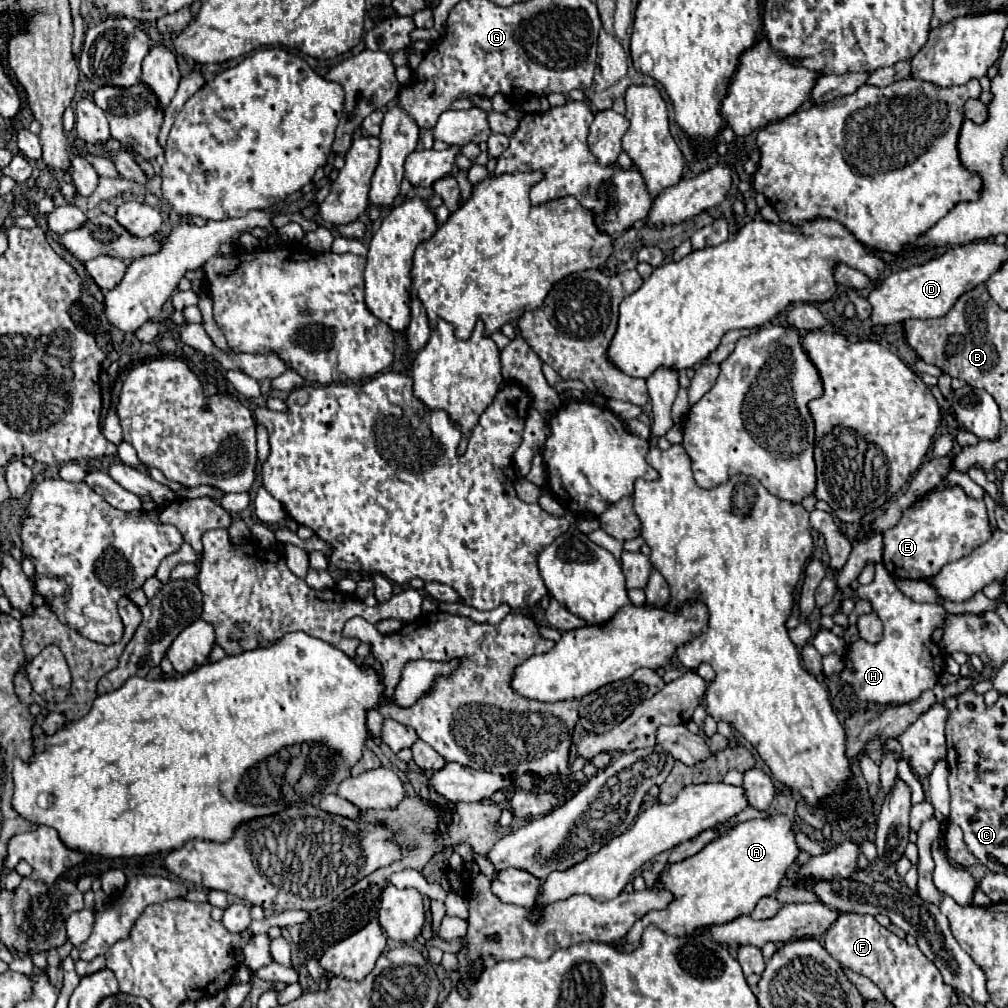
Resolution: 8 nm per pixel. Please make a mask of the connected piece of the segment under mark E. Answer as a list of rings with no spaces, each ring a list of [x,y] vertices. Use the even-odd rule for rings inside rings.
[[[942,480],[936,488],[908,506],[896,526],[884,532],[884,566],[894,578],[928,580],[946,564],[974,552],[974,548],[988,542],[990,536],[992,528],[988,524],[986,504],[966,496],[960,486],[950,488],[948,482]]]

